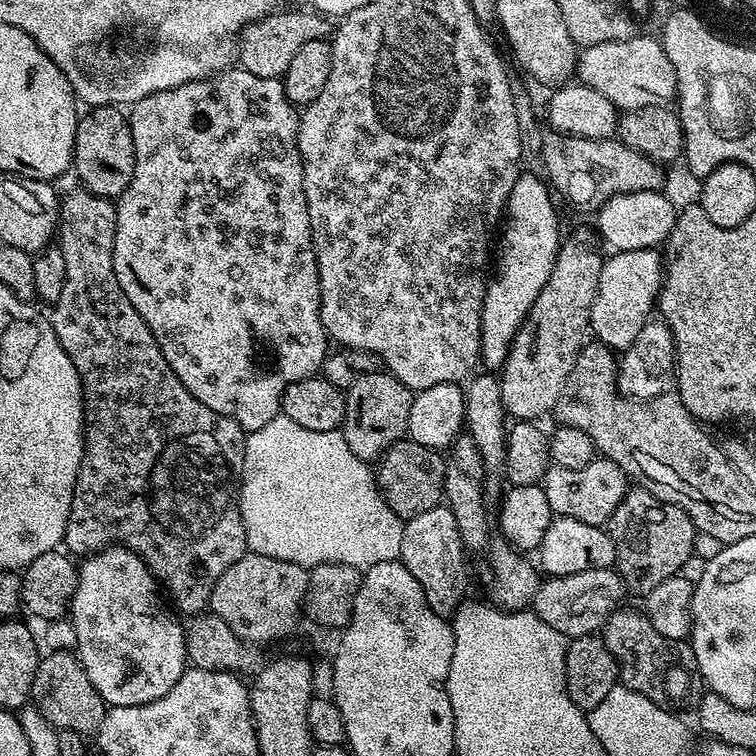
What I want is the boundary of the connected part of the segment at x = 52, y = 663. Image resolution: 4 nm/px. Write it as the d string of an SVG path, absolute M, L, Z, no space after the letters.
M52 651L41 655L32 683L31 703L57 730L65 728L81 734L99 733L106 711L104 699L94 690L94 682L80 665L79 656L71 651Z

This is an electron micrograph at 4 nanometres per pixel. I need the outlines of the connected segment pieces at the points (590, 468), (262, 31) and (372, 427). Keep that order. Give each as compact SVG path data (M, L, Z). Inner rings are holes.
M597 458L582 466L582 470L566 470L552 464L546 470L542 486L553 517L578 518L586 526L604 526L614 510L618 510L618 502L630 491L630 477L613 460Z
M315 10L308 12L273 11L254 21L240 32L238 37L238 64L250 74L258 74L258 78L283 77L286 66L290 66L294 53L305 42L325 39L329 35L329 21Z
M387 370L359 373L344 397L342 439L345 448L361 462L379 461L386 449L407 437L413 395L412 389Z

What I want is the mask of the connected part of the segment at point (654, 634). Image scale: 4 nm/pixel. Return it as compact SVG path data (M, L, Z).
M617 607L602 629L602 639L620 668L619 683L669 710L691 709L705 691L691 643L662 638L643 611Z

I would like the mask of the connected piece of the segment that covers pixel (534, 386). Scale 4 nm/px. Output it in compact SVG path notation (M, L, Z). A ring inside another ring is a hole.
M580 232L576 240L565 239L561 243L554 270L550 270L542 294L534 298L534 306L530 306L512 340L504 366L499 369L504 411L513 421L536 422L541 419L539 416L547 412L549 415L555 409L562 386L566 386L566 378L570 370L574 370L574 362L586 343L590 332L590 310L605 262L605 257L596 249L597 241L593 240L588 240L587 234Z

